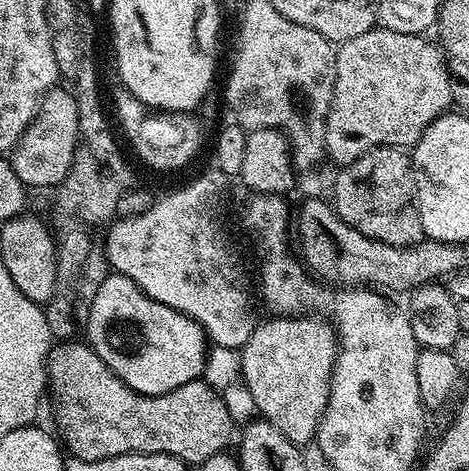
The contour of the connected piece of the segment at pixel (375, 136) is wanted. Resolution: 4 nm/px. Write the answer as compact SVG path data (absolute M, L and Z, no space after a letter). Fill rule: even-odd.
M381 26L361 33L349 41L338 44L335 53L335 84L333 101L329 105L329 117L325 125L326 158L338 165L357 161L374 147L414 148L415 142L437 117L452 110L451 73L447 69L447 57L438 42L421 35L397 33Z

